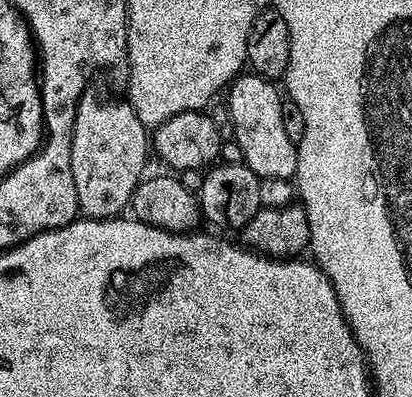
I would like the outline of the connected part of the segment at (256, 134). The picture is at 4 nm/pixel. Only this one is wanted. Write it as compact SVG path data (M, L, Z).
M253 74L239 75L233 84L229 85L230 97L224 100L230 111L233 139L240 146L242 163L247 164L259 178L291 179L298 171L298 145L288 138L284 130L284 122L280 119L280 106L284 99L273 83Z

